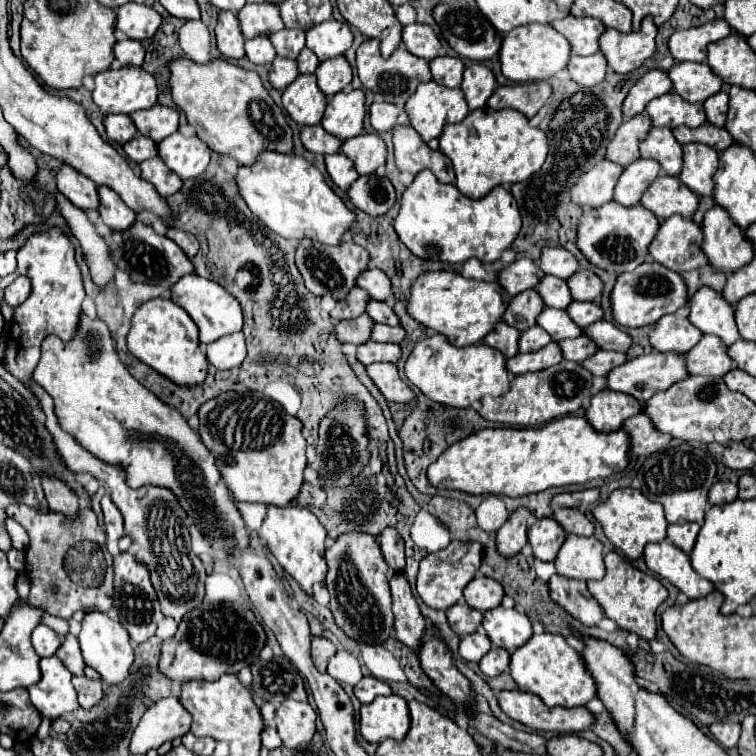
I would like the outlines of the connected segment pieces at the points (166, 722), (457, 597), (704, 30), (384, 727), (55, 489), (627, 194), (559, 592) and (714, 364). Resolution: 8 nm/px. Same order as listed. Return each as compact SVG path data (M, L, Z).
M165 697L145 711L133 731L129 751L133 755L145 755L151 749L159 749L167 741L183 737L189 727L191 715L177 701L177 697Z
M451 541L449 547L443 551L427 555L421 565L419 565L419 575L417 575L417 593L425 605L437 611L445 611L451 605L459 603L463 597L465 585L475 577L477 569L481 563L481 545L479 543L463 543L463 541Z
M723 19L709 21L701 27L675 31L669 39L669 51L677 61L703 63L707 59L707 45L725 39L731 33Z
M399 695L377 697L369 705L361 705L359 733L367 743L381 743L383 739L403 739L409 731L407 701Z
M41 475L41 485L43 485L45 499L47 499L51 511L61 511L67 517L73 517L77 513L77 509L79 509L77 495L71 487L65 487L65 483L61 483L61 479L45 479L45 475Z
M637 159L629 167L625 167L623 175L619 177L619 181L615 185L613 201L617 201L623 207L637 205L645 187L649 187L649 183L653 183L653 179L659 175L659 171L661 171L661 167L657 161Z
M553 575L549 579L549 597L585 625L597 625L597 621L603 619L601 607L589 595L585 581Z
M703 335L701 341L685 353L685 365L689 375L723 377L733 369L733 361L727 355L727 347L715 335Z

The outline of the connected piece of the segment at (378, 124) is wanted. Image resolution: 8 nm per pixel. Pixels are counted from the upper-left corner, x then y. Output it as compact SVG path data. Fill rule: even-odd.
M387 101L381 103L373 103L369 109L369 119L375 131L391 131L395 125L409 125L409 117L407 113Z

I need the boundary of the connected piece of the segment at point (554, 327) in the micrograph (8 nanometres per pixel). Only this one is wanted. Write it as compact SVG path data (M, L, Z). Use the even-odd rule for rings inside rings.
M543 309L537 317L537 325L543 327L553 341L561 341L567 337L579 337L583 331L569 319L563 309Z

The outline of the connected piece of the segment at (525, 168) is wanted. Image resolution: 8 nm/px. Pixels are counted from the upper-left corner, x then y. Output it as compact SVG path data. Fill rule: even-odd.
M489 107L483 109L475 109L469 111L469 115L455 125L445 125L445 131L439 137L439 151L443 155L447 155L453 163L453 171L455 171L455 185L457 189L471 199L481 199L485 197L493 187L497 185L513 185L519 181L529 179L533 173L537 173L547 157L547 137L541 129L531 127L529 119L525 115L521 115L519 111L513 109L503 109L503 111L493 111Z

